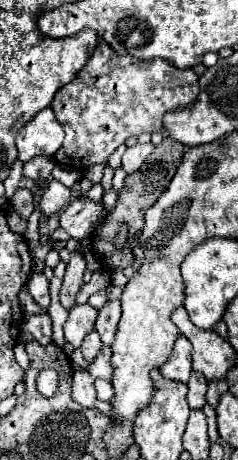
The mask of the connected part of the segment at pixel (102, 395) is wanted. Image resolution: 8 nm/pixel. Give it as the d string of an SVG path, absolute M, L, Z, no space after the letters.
M97 380L95 382L97 388L97 398L103 402L111 402L113 400L113 386L107 380Z

